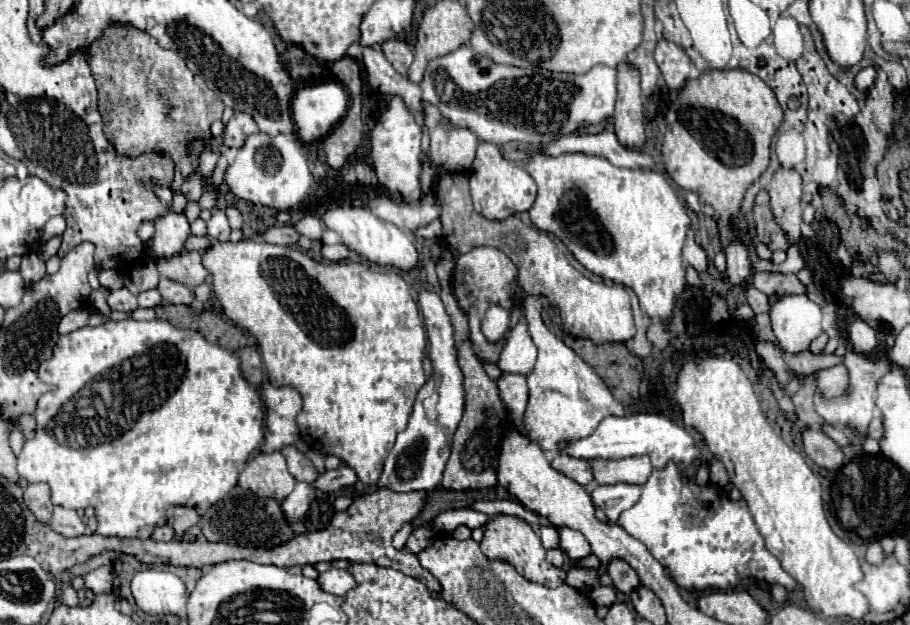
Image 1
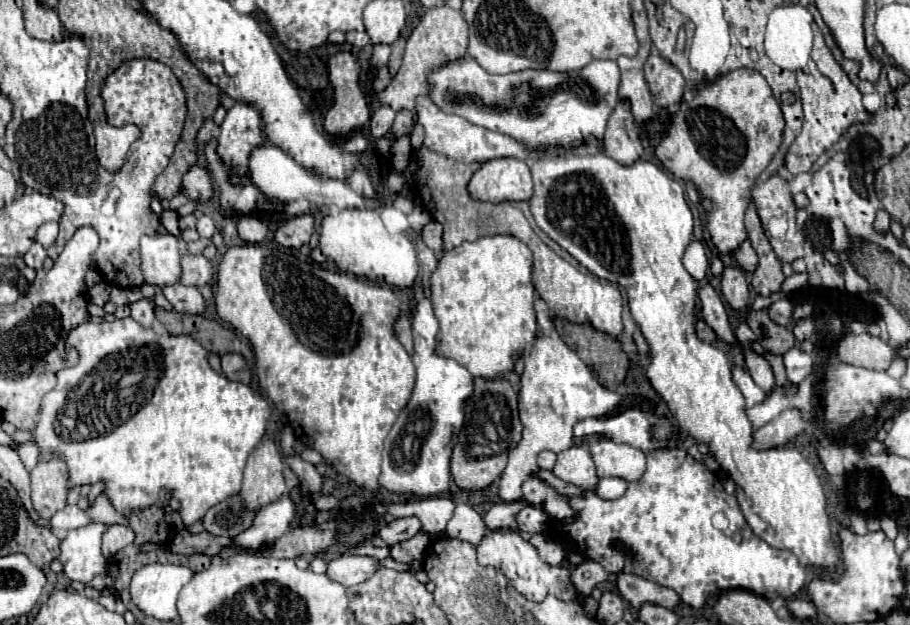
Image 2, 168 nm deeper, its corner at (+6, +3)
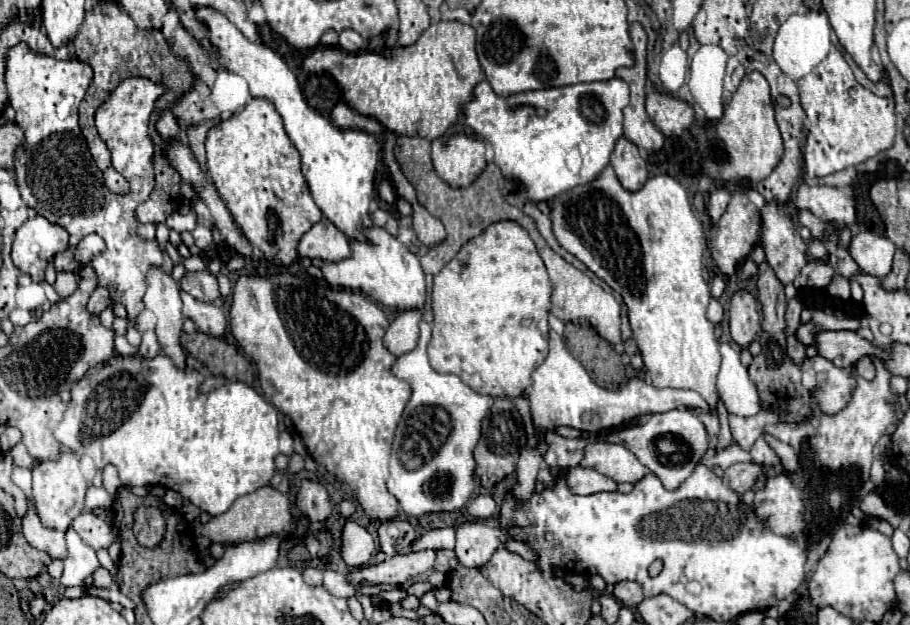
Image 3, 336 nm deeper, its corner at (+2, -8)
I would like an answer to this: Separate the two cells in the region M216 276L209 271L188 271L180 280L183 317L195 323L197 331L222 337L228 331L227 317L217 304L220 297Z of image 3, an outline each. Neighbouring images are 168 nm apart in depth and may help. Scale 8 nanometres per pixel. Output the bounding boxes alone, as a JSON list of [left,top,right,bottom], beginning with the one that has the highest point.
[[180,271,220,303],[181,291,228,337]]

